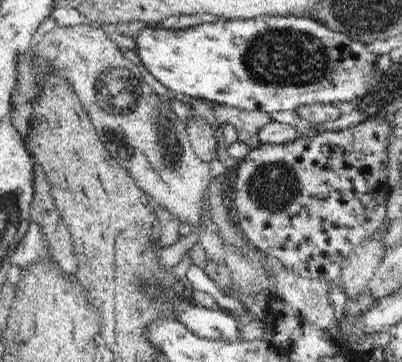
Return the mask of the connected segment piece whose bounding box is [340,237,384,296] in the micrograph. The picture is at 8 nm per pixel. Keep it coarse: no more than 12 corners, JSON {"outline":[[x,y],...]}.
{"outline":[[376,237],[347,255],[340,273],[345,295],[369,287],[382,262]]}

